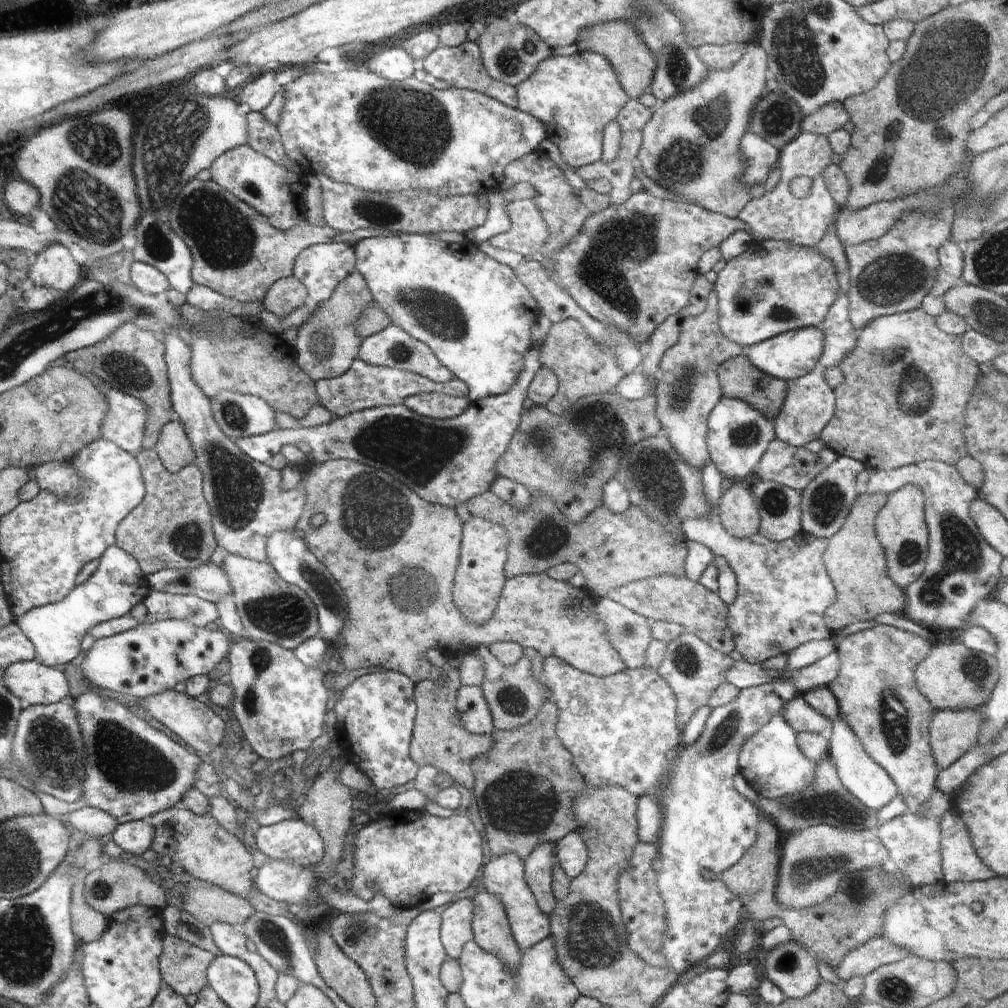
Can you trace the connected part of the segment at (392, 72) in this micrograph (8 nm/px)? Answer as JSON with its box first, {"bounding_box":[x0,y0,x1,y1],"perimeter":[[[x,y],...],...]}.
{"bounding_box":[364,47,415,81],"perimeter":[[[402,47],[386,48],[369,60],[364,68],[368,68],[383,79],[403,81],[412,76],[415,71],[412,63],[413,58],[404,52]]]}

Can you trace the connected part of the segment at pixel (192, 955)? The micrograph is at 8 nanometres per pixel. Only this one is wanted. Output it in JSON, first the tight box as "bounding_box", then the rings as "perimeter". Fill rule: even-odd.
{"bounding_box":[160,935,215,997],"perimeter":[[[176,935],[165,937],[165,951],[160,957],[162,987],[172,987],[183,997],[198,995],[208,986],[207,968],[215,954],[191,945]]]}

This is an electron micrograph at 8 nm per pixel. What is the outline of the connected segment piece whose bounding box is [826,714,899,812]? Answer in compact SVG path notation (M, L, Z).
M840 714L834 720L833 732L829 739L827 757L836 767L838 778L864 806L878 812L884 805L888 804L897 794L898 787L891 776L878 764L867 752L862 741L854 734L845 719Z

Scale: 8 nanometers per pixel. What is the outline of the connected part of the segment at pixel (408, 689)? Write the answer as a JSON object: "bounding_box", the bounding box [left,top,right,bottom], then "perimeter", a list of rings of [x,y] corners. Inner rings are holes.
{"bounding_box":[334,670,419,790],"perimeter":[[[382,670],[360,675],[337,700],[334,738],[343,756],[368,776],[375,788],[386,790],[414,780],[419,766],[410,758],[409,744],[415,714],[415,683],[404,674]]]}

